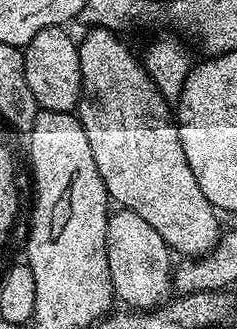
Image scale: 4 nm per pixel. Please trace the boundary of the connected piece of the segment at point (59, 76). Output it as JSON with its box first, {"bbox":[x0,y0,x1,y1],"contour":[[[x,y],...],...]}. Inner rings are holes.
{"bbox":[23,27,82,112],"contour":[[[64,27],[42,29],[42,33],[34,33],[28,46],[23,48],[26,85],[30,85],[30,93],[34,93],[37,108],[45,111],[75,112],[80,102],[82,65],[78,61],[78,43],[66,32]]]}

